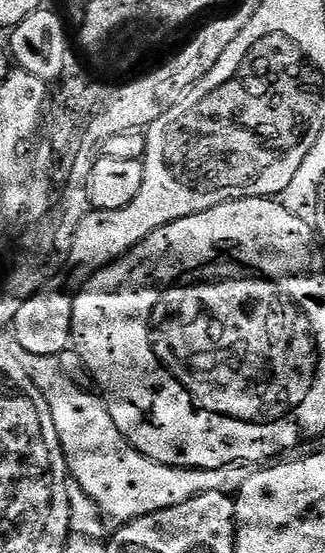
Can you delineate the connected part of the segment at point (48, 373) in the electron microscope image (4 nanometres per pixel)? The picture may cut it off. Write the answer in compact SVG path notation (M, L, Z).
M19 352L18 358L20 367L28 371L28 379L32 379L40 395L44 395L48 411L52 411L52 423L56 423L56 431L60 435L69 476L80 483L84 491L88 491L103 518L111 522L114 520L114 523L125 523L205 493L234 495L250 478L251 470L245 464L225 465L215 469L181 469L148 459L131 447L128 439L124 439L105 400L97 392L94 394L81 389L62 370L63 362L59 358L24 352Z

